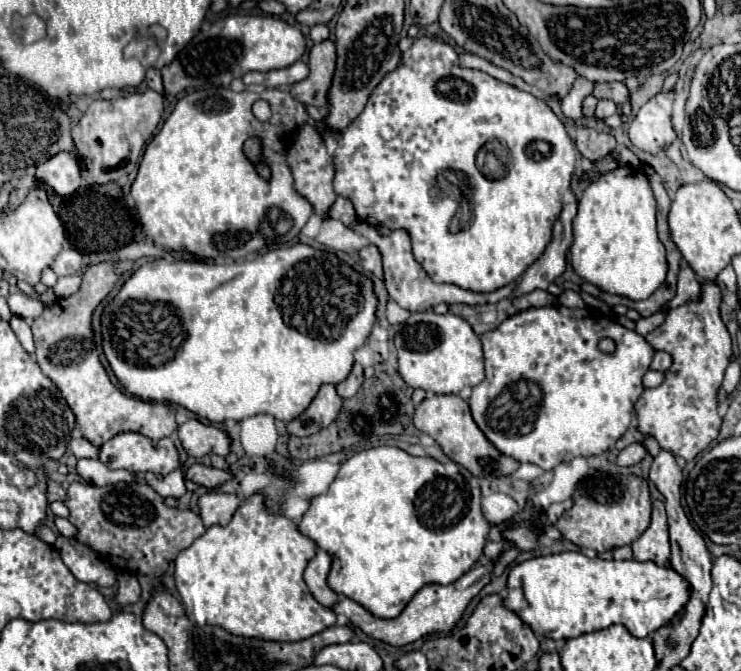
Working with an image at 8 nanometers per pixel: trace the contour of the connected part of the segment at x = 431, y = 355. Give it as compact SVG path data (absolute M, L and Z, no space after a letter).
M433 310L415 312L411 314L405 324L399 328L395 336L395 348L399 356L399 374L411 388L423 388L425 392L433 394L459 394L465 386L477 386L483 378L483 348L473 332L473 328L459 316L447 312L447 314L435 314Z

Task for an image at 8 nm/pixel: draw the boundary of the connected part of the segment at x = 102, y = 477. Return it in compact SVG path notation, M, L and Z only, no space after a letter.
M79 460L77 462L77 474L93 486L107 486L107 484L115 484L115 482L131 482L133 480L133 472L129 470L111 470L107 466L103 466L99 460Z

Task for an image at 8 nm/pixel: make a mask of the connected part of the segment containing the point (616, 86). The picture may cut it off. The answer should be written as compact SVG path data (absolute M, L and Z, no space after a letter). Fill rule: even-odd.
M605 82L605 84L595 84L593 96L595 98L609 98L621 108L623 102L629 100L629 90L623 82Z

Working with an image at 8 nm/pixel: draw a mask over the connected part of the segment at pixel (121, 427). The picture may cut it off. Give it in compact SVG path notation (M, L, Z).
M109 260L89 266L83 276L81 288L67 298L59 298L53 306L47 306L31 326L37 348L37 364L41 366L43 374L47 374L51 382L61 390L65 402L75 414L75 422L83 432L83 438L87 438L93 446L103 446L119 432L137 432L151 440L161 440L177 430L175 412L167 404L145 402L127 396L111 384L91 342L91 314L99 306L99 302L111 292L119 278L113 270L113 264L115 262Z

